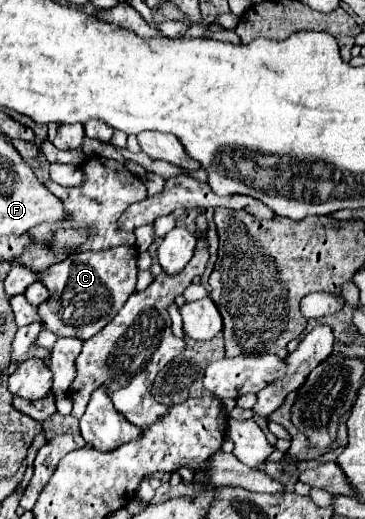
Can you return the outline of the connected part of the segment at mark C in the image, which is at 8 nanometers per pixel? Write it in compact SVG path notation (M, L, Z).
M122 245L108 251L74 253L44 269L38 277L40 283L50 291L50 297L38 305L42 327L58 337L76 337L80 341L96 335L136 291L136 259L136 247Z

